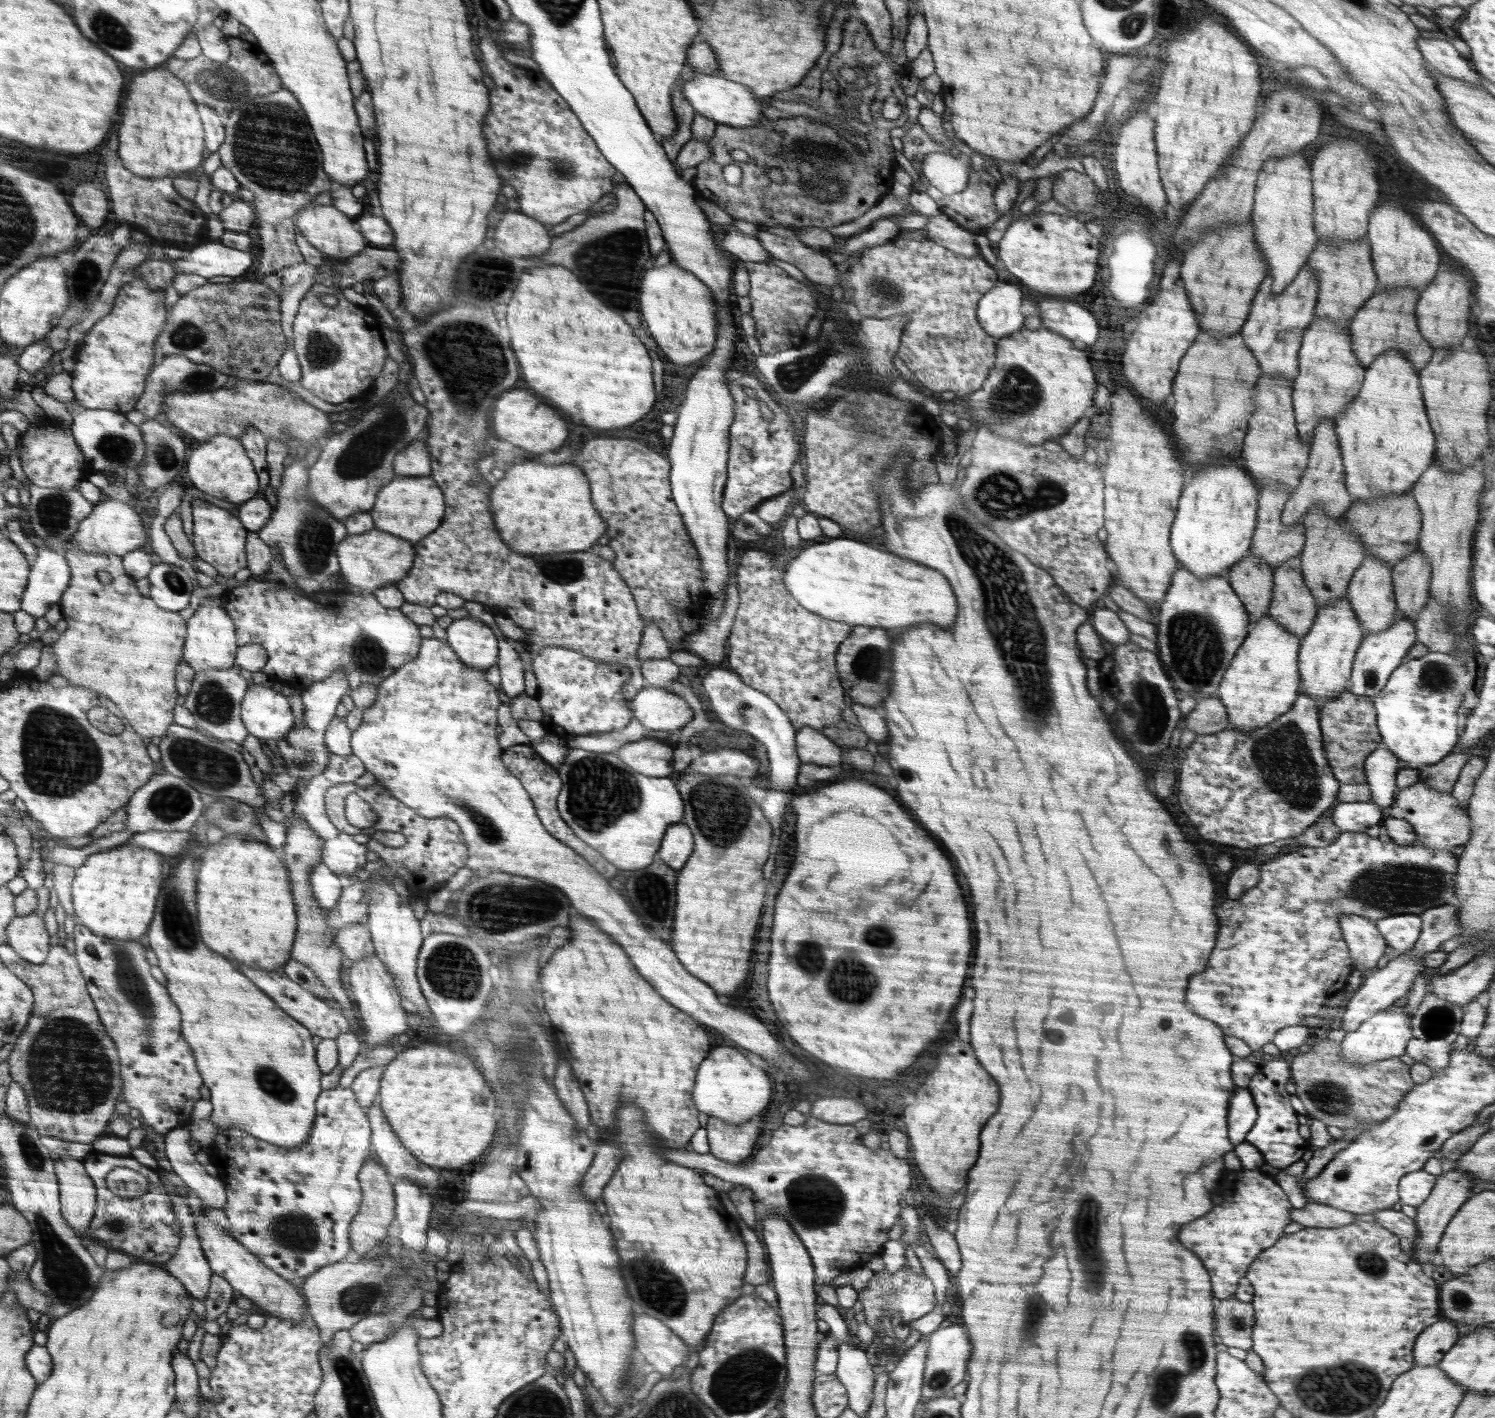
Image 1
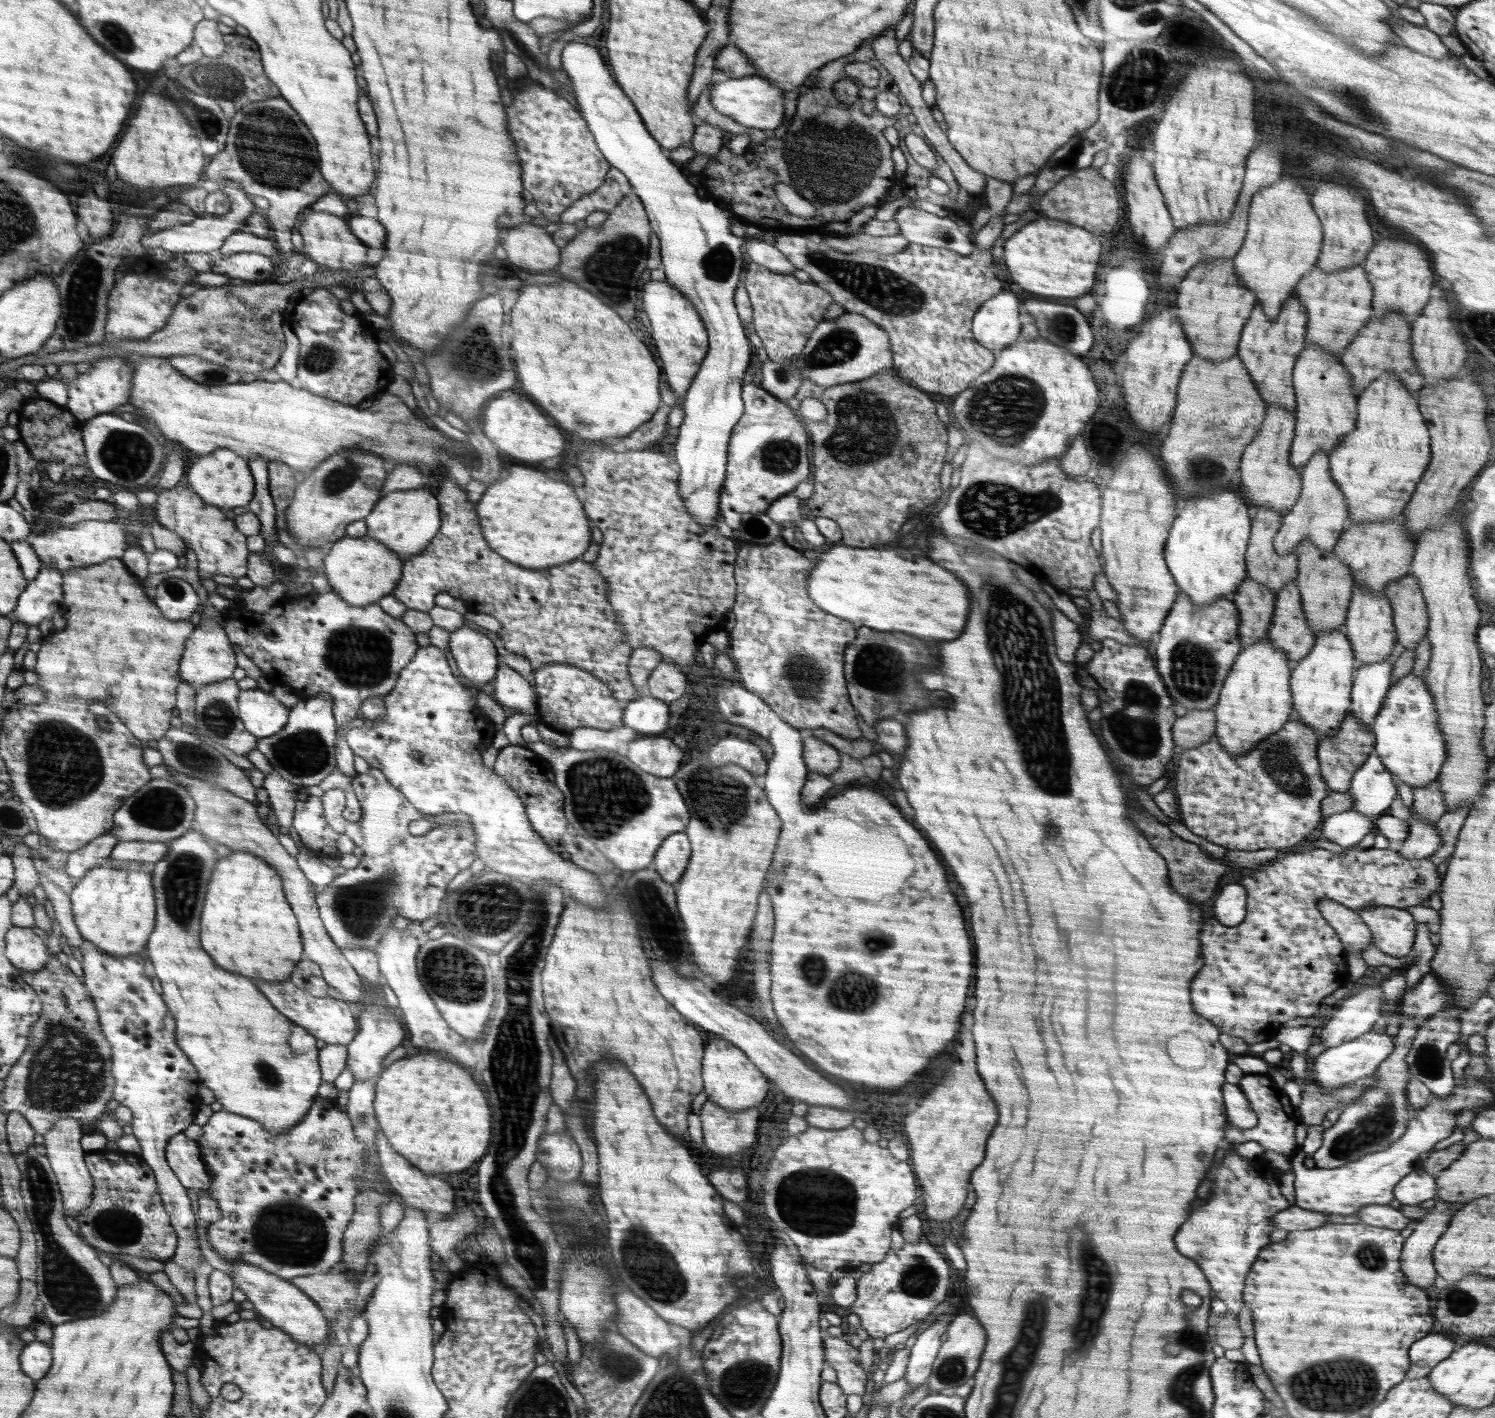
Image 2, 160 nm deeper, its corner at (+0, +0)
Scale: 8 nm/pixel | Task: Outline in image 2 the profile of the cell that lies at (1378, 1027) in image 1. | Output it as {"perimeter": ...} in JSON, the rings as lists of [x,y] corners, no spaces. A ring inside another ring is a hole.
{"perimeter":[[[1381,1025],[1371,1029],[1358,1038],[1344,1041],[1340,1046],[1328,1048],[1317,1058],[1312,1060],[1315,1071],[1315,1083],[1323,1092],[1333,1092],[1337,1088],[1354,1082],[1359,1078],[1375,1074],[1377,1068],[1386,1061],[1389,1054],[1395,1049],[1395,1036],[1390,1037]]]}

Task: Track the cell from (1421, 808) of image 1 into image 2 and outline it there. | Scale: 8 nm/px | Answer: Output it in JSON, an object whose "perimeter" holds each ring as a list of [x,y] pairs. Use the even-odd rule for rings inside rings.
{"perimeter":[[[1409,810],[1409,835],[1399,848],[1398,855],[1412,860],[1429,858],[1442,846],[1442,838],[1435,829],[1436,823],[1424,823]]]}

